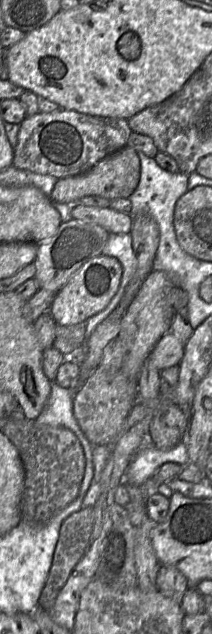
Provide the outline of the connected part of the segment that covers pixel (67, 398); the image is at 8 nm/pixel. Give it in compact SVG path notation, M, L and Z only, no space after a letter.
M52 382L50 396L42 412L35 420L39 424L69 429L78 438L86 458L85 473L80 488L84 495L94 475L93 445L87 440L79 425L72 420L72 418L75 418L73 414L73 399L74 391Z

